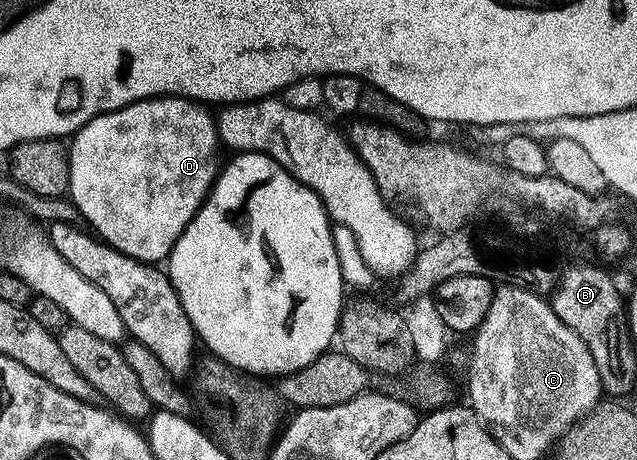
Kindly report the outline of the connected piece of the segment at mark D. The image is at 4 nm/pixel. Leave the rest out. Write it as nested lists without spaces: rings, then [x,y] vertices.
[[[159,97],[157,99],[141,99],[127,107],[121,107],[115,111],[109,111],[98,115],[92,121],[88,121],[82,128],[75,131],[68,143],[70,153],[70,191],[78,196],[73,196],[72,202],[78,208],[78,214],[83,220],[91,223],[93,234],[104,243],[109,243],[120,253],[128,257],[138,259],[142,263],[161,264],[170,254],[170,250],[176,245],[176,241],[182,236],[182,230],[194,219],[194,214],[202,206],[209,190],[214,185],[214,180],[220,170],[218,163],[218,125],[213,114],[209,115],[203,104],[181,97]]]

